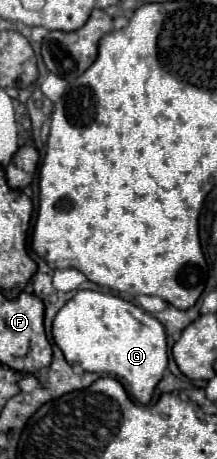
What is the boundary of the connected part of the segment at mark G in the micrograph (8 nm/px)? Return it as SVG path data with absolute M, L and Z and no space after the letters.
M79 290L55 316L53 322L53 340L65 354L65 360L69 364L79 364L87 372L97 374L109 374L125 384L131 398L135 398L141 404L149 404L155 386L163 378L163 372L167 370L169 356L167 356L167 334L163 324L149 312L145 312L141 306L127 302L119 296L97 290Z

